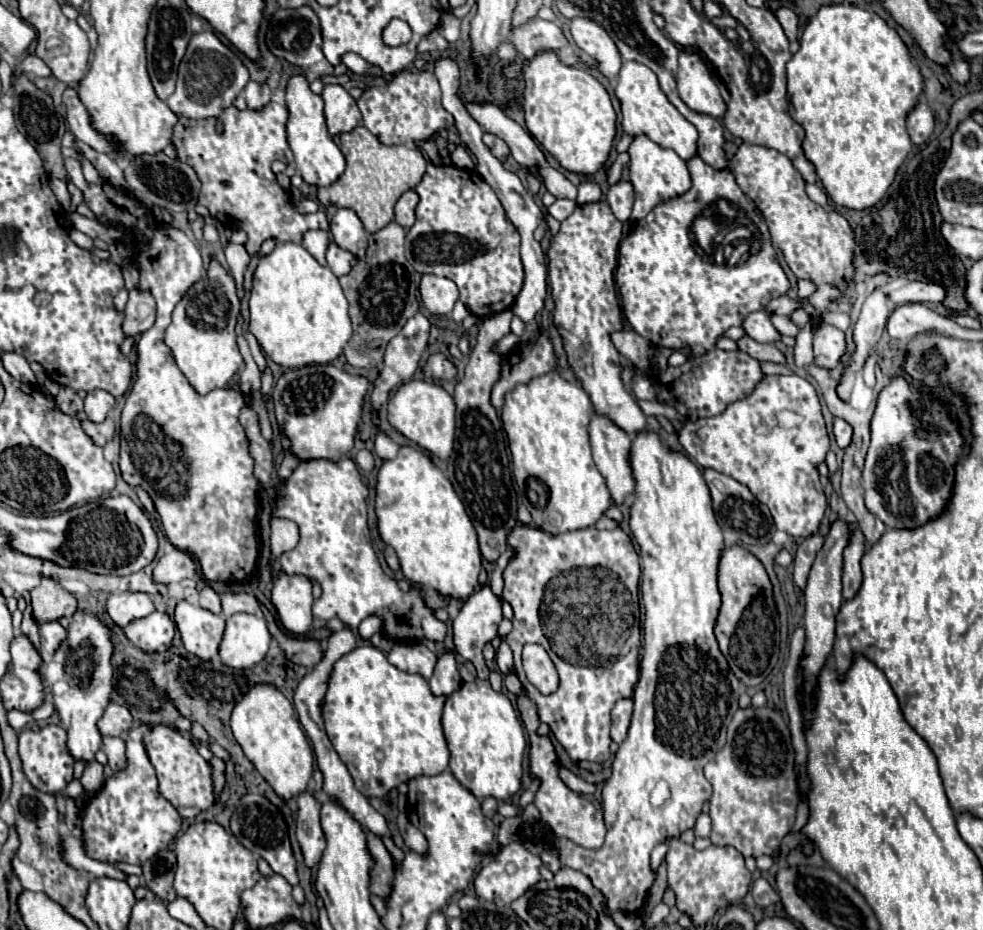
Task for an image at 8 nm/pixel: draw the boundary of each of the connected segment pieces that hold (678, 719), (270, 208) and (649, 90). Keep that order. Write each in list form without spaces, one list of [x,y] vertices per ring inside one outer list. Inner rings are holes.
[[[637,433],[631,447],[631,467],[637,481],[635,501],[631,505],[631,531],[641,547],[641,597],[645,605],[643,659],[639,663],[639,681],[633,691],[633,719],[627,739],[619,745],[613,761],[613,773],[603,787],[603,815],[607,825],[605,845],[601,849],[583,849],[567,839],[553,839],[561,849],[561,865],[585,873],[605,895],[607,907],[637,913],[647,891],[655,881],[649,867],[651,849],[685,829],[693,829],[701,815],[701,805],[711,797],[711,785],[703,775],[705,763],[725,745],[725,729],[739,709],[739,679],[729,669],[715,639],[715,621],[721,607],[717,587],[719,559],[725,549],[723,533],[711,509],[709,489],[699,467],[683,453],[665,447],[655,433]]]
[[[269,103],[261,111],[237,111],[229,107],[221,117],[209,119],[187,119],[179,117],[173,129],[173,145],[181,161],[191,165],[201,181],[199,203],[205,205],[211,217],[223,217],[227,225],[237,225],[247,233],[247,253],[255,255],[265,239],[275,239],[279,243],[301,243],[303,235],[309,231],[305,215],[293,209],[291,197],[279,187],[271,163],[285,157],[293,157],[287,145],[287,109],[277,103]],[[223,123],[223,133],[217,133],[215,125]]]
[[[629,61],[621,67],[619,83],[615,87],[615,95],[621,101],[623,111],[623,133],[629,135],[641,135],[645,133],[651,141],[655,141],[661,147],[673,149],[681,159],[691,159],[697,153],[697,129],[669,103],[665,93],[661,91],[657,83],[657,75],[635,61]]]

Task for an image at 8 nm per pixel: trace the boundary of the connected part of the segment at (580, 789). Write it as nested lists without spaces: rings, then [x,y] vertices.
[[[565,767],[559,769],[559,777],[561,777],[561,781],[563,781],[571,791],[575,791],[575,793],[581,793],[581,795],[593,795],[593,793],[595,793],[595,785],[579,779],[577,775],[573,775],[573,773],[571,773],[569,769],[565,769]]]

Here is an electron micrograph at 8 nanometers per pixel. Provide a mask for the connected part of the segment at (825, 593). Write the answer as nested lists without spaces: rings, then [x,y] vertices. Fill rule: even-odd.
[[[837,519],[831,523],[831,529],[825,537],[825,543],[821,551],[817,553],[817,559],[809,571],[807,587],[805,587],[805,649],[803,649],[803,659],[799,661],[803,667],[803,677],[805,677],[805,693],[811,693],[815,687],[815,675],[827,661],[833,639],[835,639],[835,615],[839,613],[839,607],[843,603],[841,597],[841,569],[843,569],[843,549],[849,545],[851,539],[851,527],[847,521]]]

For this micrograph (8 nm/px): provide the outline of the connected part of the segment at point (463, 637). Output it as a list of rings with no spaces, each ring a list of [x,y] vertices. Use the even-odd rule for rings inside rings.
[[[485,585],[485,587],[481,587],[479,591],[475,591],[475,593],[463,603],[459,615],[457,615],[455,621],[453,621],[453,643],[455,643],[457,653],[463,655],[465,659],[469,659],[469,661],[475,665],[475,669],[477,669],[477,673],[479,673],[479,677],[481,677],[483,681],[489,679],[489,669],[487,669],[487,665],[485,665],[485,659],[483,659],[483,655],[481,655],[481,649],[483,649],[485,643],[489,643],[493,637],[497,637],[497,627],[499,627],[501,619],[503,619],[501,601],[499,601],[497,595],[491,591],[491,587]]]

